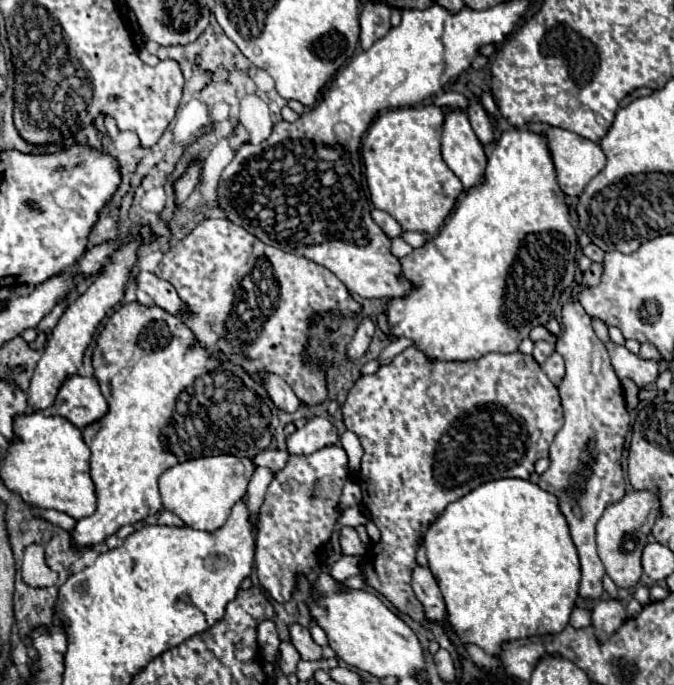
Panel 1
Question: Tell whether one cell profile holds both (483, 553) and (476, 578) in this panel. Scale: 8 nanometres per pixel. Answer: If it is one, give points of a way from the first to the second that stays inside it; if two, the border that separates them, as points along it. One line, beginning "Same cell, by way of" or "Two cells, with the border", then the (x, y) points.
Same cell, by way of (473, 563)

